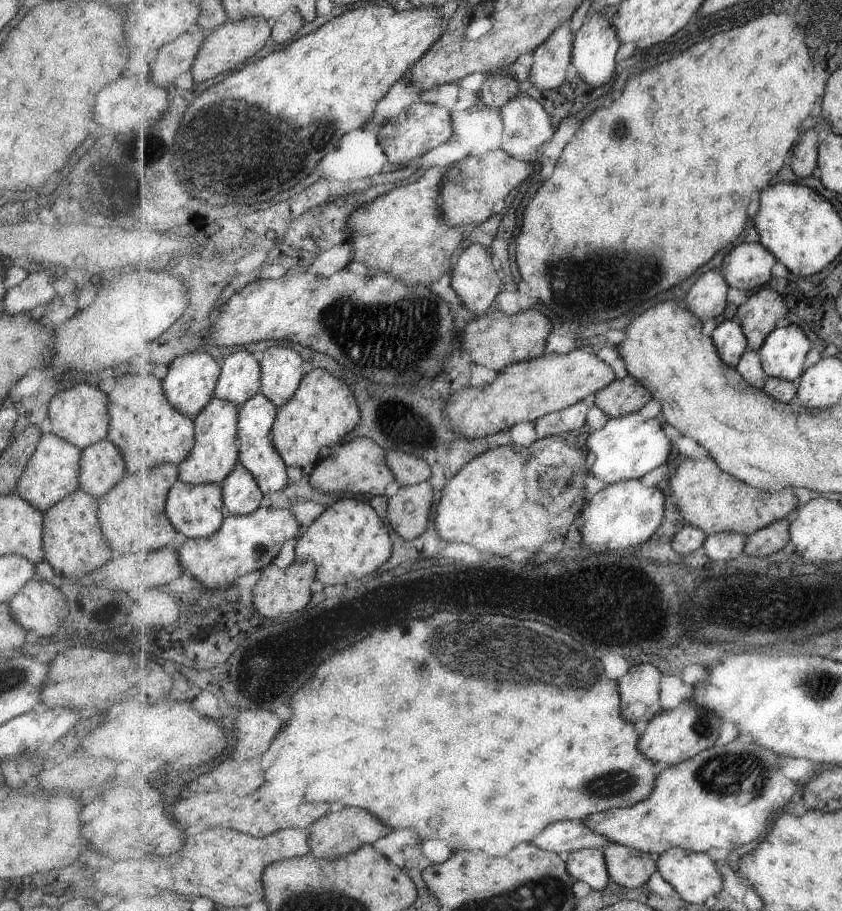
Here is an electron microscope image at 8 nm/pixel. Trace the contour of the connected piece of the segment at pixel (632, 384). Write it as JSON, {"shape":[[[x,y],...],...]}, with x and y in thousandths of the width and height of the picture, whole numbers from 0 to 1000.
{"shape":[[[748,411],[741,416],[730,416],[705,435],[705,442],[724,459],[745,457],[768,446],[776,434]]]}

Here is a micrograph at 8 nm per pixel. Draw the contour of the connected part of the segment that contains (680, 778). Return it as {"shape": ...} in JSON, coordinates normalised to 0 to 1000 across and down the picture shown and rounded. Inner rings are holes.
{"shape":[[[878,812],[837,822],[828,830],[787,844],[780,851],[777,868],[766,878],[745,887],[703,894],[694,901],[662,901],[644,911],[631,925],[659,937],[677,937],[682,933],[698,931],[719,932],[726,925],[746,929],[779,941],[802,930],[829,936],[837,936],[842,931],[861,931],[868,934],[906,918],[920,891],[930,887],[947,869],[947,861],[928,850],[923,834],[925,828],[897,817],[882,817]]]}

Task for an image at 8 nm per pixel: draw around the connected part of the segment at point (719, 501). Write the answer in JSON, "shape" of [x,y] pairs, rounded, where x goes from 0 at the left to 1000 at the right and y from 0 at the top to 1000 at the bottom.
{"shape":[[[817,503],[797,523],[793,533],[803,547],[816,575],[831,580],[840,588],[873,583],[890,588],[948,558],[948,547],[939,536],[913,540],[859,518],[844,503]]]}

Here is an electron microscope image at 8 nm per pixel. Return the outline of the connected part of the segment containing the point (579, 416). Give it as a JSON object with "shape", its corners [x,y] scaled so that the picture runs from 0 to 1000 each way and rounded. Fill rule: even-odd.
{"shape":[[[692,439],[676,448],[644,457],[643,460],[634,463],[639,481],[653,480],[666,476],[666,474],[681,474],[681,472],[695,468],[700,451],[700,440]]]}

